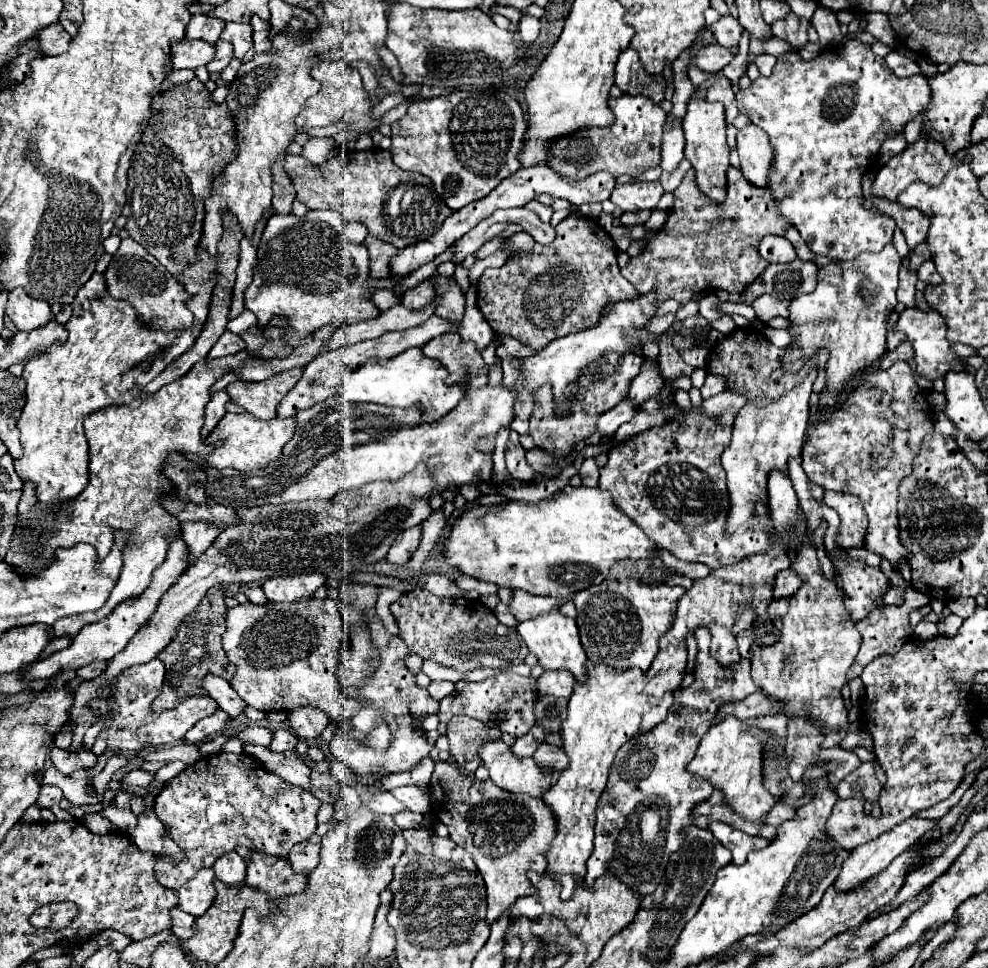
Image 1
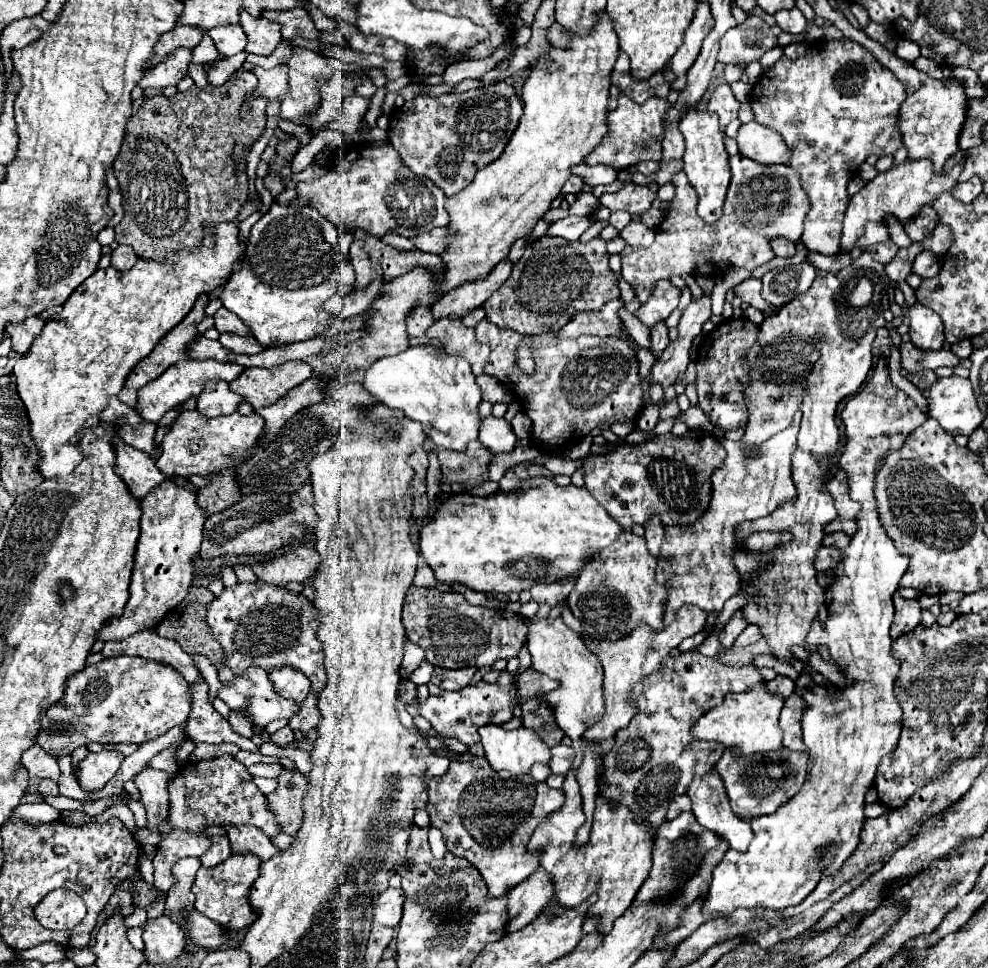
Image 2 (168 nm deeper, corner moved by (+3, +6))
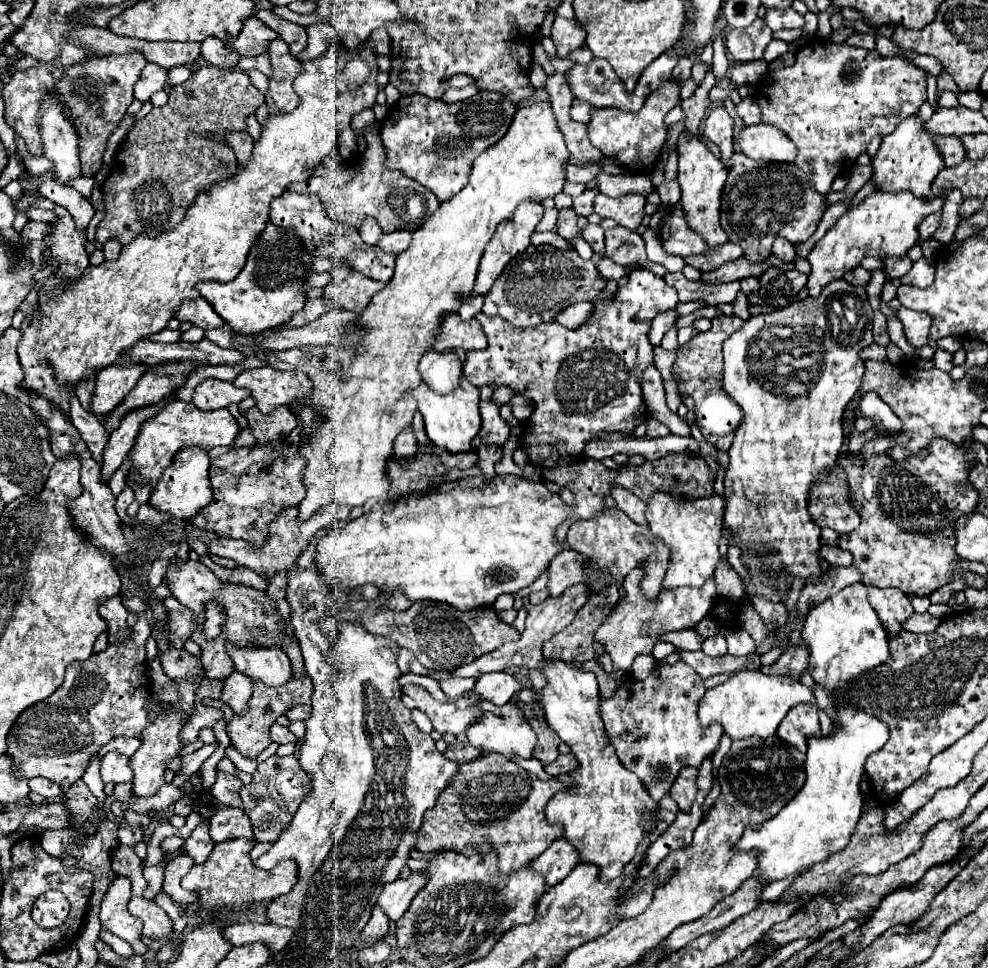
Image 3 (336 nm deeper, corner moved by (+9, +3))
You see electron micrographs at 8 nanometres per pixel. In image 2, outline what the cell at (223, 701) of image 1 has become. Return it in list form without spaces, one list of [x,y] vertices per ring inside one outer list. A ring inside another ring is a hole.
[[[151,629],[139,631],[123,641],[107,641],[101,649],[103,657],[117,657],[117,655],[139,655],[145,659],[157,659],[171,667],[175,667],[189,683],[203,683],[205,677],[201,675],[193,655],[183,651],[175,641],[163,639]]]

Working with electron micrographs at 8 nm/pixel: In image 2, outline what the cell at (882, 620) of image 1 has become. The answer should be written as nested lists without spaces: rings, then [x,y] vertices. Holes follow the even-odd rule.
[[[895,597],[895,619],[891,625],[891,639],[899,639],[903,633],[909,633],[915,629],[921,621],[921,607],[917,599],[901,599]]]

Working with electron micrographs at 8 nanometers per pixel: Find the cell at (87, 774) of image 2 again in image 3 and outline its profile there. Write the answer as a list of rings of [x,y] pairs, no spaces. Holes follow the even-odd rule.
[[[109,752],[101,758],[101,778],[103,782],[129,782],[133,780],[133,772],[129,768],[129,756],[121,752]]]

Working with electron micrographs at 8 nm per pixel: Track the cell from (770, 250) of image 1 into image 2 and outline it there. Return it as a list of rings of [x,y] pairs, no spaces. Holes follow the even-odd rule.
[[[775,237],[771,239],[771,249],[777,257],[793,257],[795,255],[795,243],[791,243],[785,237]]]

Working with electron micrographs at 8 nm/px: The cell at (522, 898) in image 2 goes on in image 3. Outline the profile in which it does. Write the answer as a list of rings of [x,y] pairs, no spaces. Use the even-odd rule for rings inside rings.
[[[559,838],[537,860],[533,860],[533,868],[545,876],[547,886],[553,886],[561,882],[579,862],[581,858],[577,848],[565,838]]]

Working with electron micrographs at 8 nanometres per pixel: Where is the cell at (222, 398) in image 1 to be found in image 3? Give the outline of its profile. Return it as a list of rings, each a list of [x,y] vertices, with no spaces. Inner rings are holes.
[[[209,378],[193,390],[193,404],[201,410],[217,410],[241,402],[247,396],[251,396],[251,392],[245,388],[235,388],[231,382]]]

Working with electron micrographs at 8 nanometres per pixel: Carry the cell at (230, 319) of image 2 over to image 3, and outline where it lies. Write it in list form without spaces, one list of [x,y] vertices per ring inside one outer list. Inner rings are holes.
[[[203,298],[185,300],[185,304],[177,308],[177,320],[191,322],[193,326],[203,328],[203,330],[223,326],[223,320],[217,316],[217,312],[213,312],[213,308],[209,308],[209,302],[205,302]]]

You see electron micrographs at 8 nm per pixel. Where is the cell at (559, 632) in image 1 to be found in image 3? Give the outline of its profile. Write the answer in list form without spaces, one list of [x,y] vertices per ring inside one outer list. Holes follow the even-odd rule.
[[[553,662],[543,674],[547,676],[547,686],[543,688],[541,706],[549,728],[571,746],[571,752],[581,764],[571,774],[577,786],[557,792],[547,804],[547,820],[551,824],[563,824],[563,838],[579,850],[583,862],[601,868],[601,880],[613,880],[615,876],[623,876],[623,868],[635,858],[637,844],[645,836],[639,820],[645,812],[657,808],[657,802],[645,792],[641,780],[619,762],[609,736],[605,736],[595,674],[577,670],[567,662]]]

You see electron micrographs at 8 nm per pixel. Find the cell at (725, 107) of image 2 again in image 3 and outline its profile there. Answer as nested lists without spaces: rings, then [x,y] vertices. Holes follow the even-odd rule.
[[[717,106],[707,116],[705,126],[703,126],[703,134],[719,146],[723,164],[727,168],[731,168],[733,166],[733,162],[731,162],[731,156],[733,156],[733,120],[723,106]]]

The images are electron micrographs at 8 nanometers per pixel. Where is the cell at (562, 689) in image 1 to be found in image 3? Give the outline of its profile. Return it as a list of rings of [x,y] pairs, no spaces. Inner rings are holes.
[[[493,672],[479,676],[473,690],[465,696],[477,696],[479,700],[489,700],[495,706],[503,706],[521,690],[521,684],[515,676],[507,672]]]

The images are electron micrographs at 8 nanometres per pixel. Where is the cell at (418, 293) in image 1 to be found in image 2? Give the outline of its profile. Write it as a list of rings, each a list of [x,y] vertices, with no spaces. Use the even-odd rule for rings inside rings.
[[[415,307],[409,315],[407,315],[407,333],[409,333],[409,345],[423,345],[423,343],[433,343],[439,345],[439,341],[429,341],[425,331],[435,323],[431,309],[429,307]]]

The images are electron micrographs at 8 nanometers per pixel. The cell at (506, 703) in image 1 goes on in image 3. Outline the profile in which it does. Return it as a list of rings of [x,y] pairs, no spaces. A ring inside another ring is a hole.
[[[405,686],[403,688],[403,694],[407,694],[409,698],[413,698],[419,706],[419,710],[423,710],[433,728],[439,732],[439,734],[463,734],[471,722],[475,722],[481,714],[479,708],[475,708],[475,704],[479,702],[477,698],[465,698],[465,696],[459,696],[459,698],[453,698],[449,700],[447,704],[441,704],[437,702],[425,688],[421,686]]]

